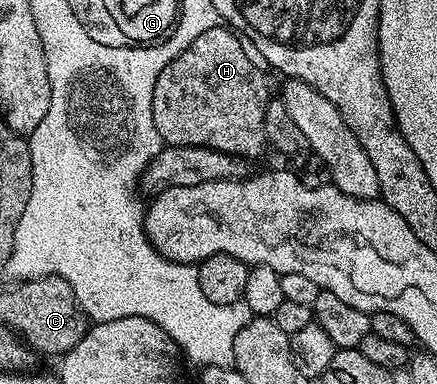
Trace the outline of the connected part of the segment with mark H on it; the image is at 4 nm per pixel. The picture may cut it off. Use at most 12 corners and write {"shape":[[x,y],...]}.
{"shape":[[233,29],[198,34],[154,82],[165,145],[268,144],[263,71]]}

